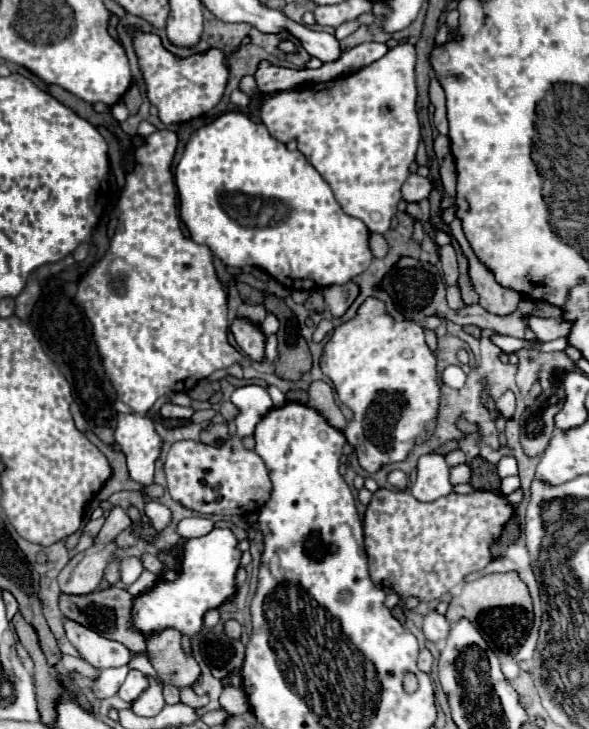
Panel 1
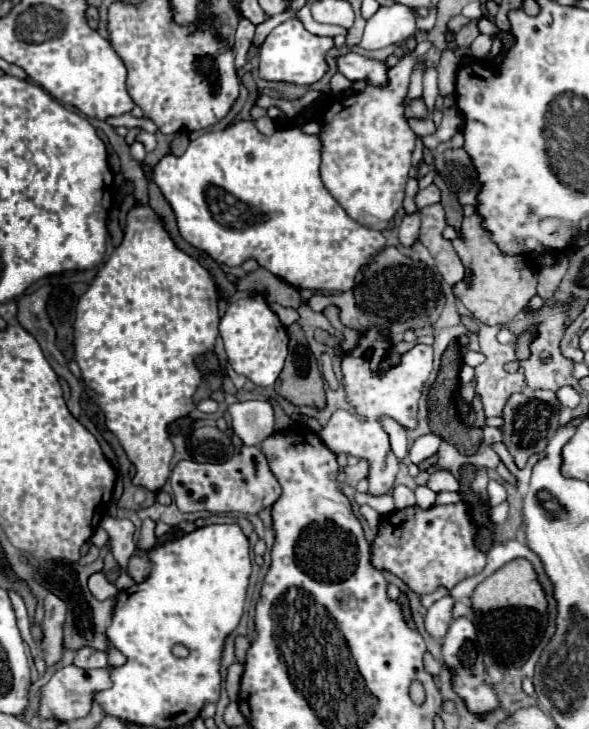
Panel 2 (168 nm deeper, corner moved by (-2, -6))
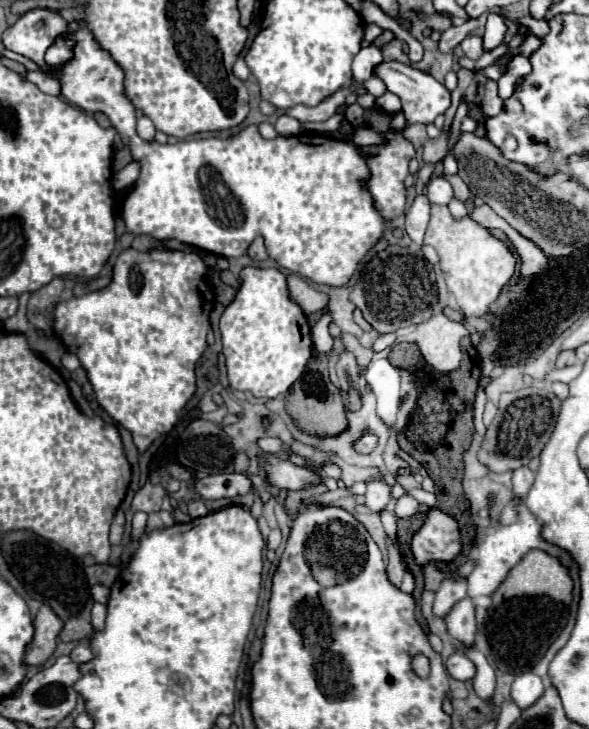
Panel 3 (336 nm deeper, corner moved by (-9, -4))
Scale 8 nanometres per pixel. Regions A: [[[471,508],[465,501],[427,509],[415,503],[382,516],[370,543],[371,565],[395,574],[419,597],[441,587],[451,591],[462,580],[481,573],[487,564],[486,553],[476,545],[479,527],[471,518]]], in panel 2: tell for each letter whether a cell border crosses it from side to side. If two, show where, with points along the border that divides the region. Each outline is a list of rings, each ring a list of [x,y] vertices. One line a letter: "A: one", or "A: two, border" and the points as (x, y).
A: one

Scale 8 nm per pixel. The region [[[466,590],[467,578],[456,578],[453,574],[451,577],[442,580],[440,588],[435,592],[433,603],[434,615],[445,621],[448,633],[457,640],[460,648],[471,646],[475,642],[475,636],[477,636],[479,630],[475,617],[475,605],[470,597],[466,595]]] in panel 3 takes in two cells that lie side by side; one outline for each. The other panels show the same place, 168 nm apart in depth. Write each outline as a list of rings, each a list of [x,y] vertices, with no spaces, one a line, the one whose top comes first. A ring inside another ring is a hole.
[[[455,574],[451,577],[444,578],[440,584],[440,588],[435,592],[433,603],[433,613],[437,617],[445,617],[448,615],[452,606],[459,602],[461,598],[467,595],[467,578],[456,578]]]
[[[468,596],[461,598],[452,606],[448,615],[442,618],[448,633],[457,640],[460,648],[471,646],[479,630],[475,617],[475,605],[472,602]]]

